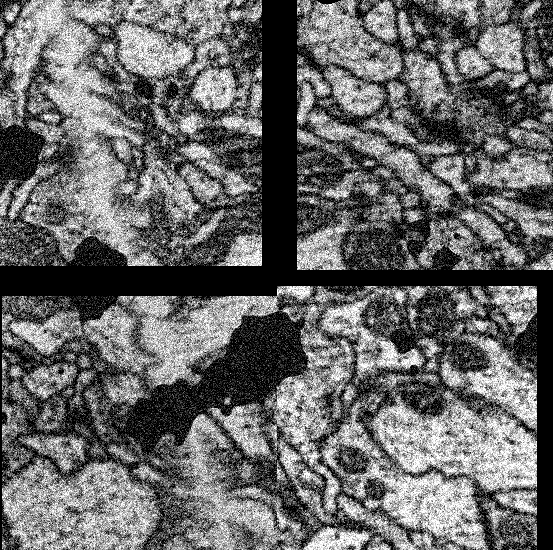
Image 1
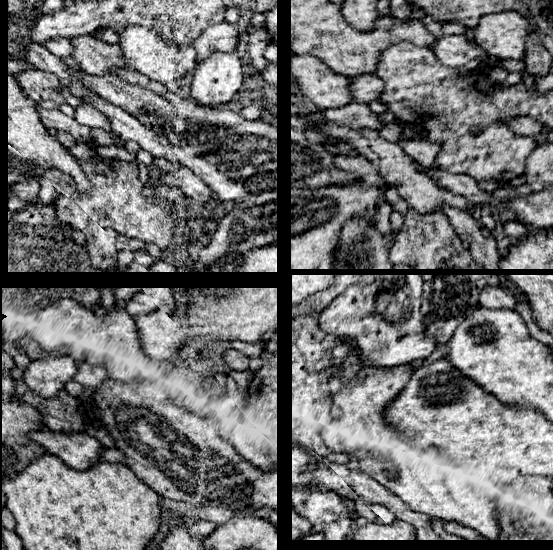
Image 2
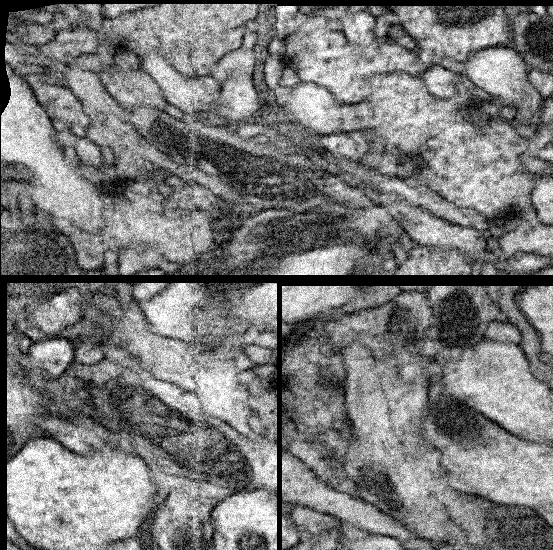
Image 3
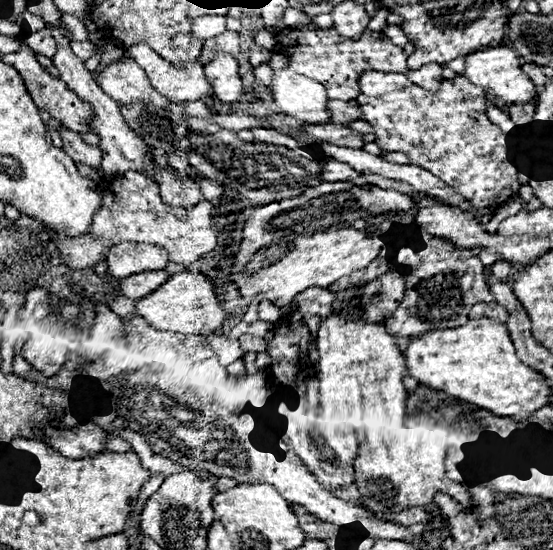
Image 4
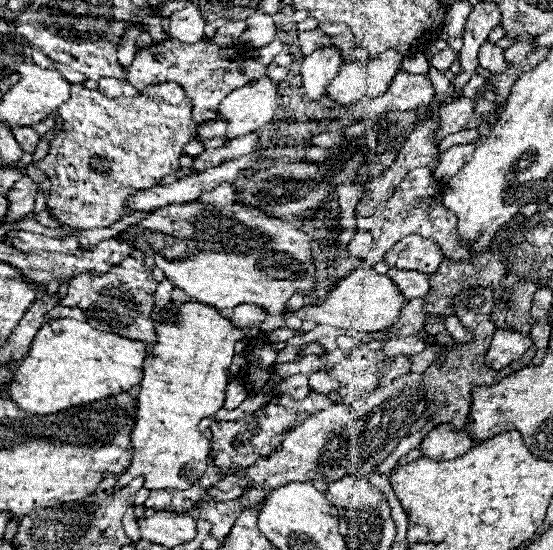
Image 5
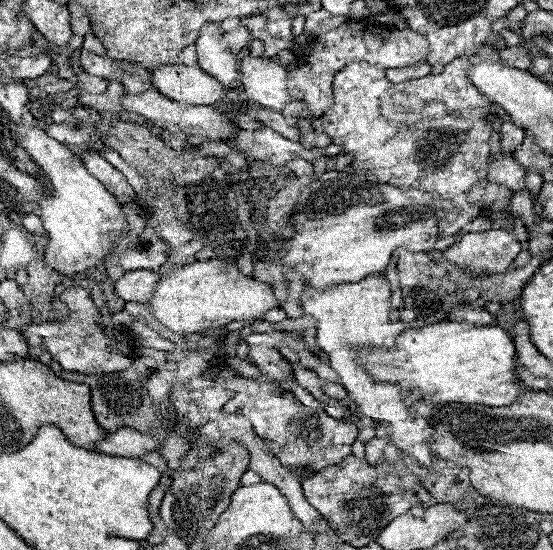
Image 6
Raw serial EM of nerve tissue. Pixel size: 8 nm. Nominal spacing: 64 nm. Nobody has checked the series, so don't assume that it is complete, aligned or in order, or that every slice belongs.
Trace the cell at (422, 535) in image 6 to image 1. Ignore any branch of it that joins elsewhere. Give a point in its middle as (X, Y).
(336, 549)

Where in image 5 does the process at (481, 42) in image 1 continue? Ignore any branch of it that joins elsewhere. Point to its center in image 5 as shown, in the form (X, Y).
(41, 90)

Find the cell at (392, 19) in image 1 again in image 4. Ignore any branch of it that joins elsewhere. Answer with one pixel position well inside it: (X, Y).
(351, 20)

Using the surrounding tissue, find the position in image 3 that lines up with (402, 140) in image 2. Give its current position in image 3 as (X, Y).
(402, 172)

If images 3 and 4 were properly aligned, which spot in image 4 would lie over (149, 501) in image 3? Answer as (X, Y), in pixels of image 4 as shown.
(140, 492)

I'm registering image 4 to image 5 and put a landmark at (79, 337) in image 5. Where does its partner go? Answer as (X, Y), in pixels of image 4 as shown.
(468, 336)

